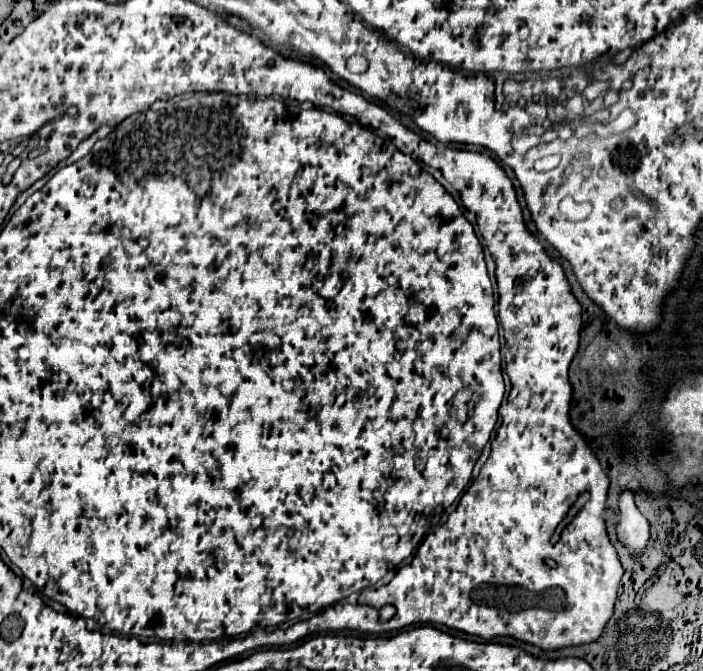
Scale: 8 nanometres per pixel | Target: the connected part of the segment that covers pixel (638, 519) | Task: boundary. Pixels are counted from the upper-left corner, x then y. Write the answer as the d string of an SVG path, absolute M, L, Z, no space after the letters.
M625 488L619 496L619 510L621 510L621 520L617 524L619 540L633 552L639 554L645 550L647 540L649 540L649 522L647 518L637 510L635 506L635 496L637 490Z

